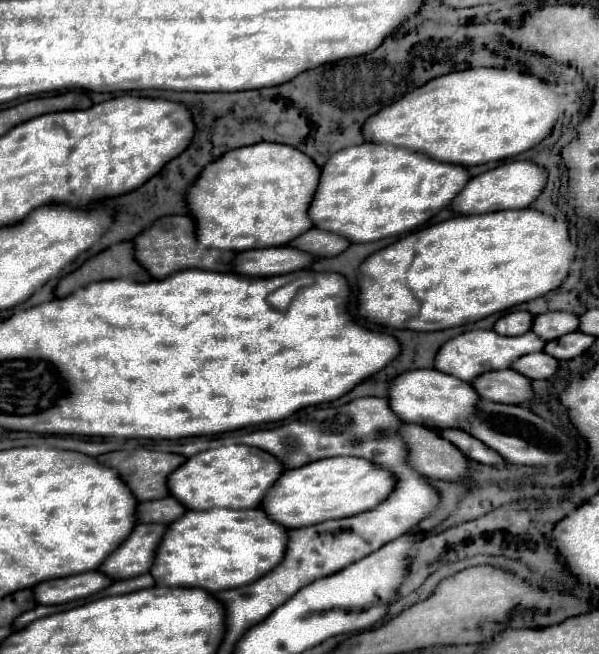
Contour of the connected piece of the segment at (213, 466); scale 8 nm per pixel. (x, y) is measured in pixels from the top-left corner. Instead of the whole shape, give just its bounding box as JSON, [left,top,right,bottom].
[168,445,284,511]

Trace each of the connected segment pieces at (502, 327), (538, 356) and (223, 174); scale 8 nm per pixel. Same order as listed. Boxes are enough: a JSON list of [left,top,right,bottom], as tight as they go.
[[494,311,532,335],[512,351,558,379],[186,143,318,251]]

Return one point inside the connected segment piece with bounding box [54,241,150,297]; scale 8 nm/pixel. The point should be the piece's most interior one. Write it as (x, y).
(117, 261)

